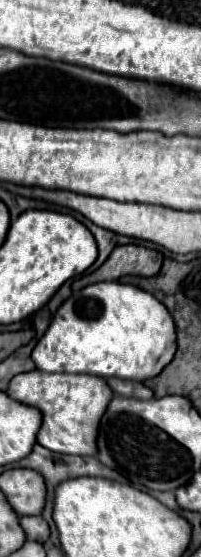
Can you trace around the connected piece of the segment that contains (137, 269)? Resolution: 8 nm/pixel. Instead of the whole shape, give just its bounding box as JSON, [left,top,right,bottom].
[75,244,163,290]

